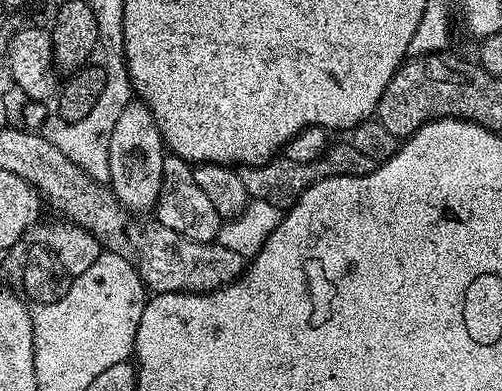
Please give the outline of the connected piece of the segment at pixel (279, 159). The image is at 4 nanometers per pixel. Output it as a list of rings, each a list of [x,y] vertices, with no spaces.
[[[345,142],[345,144],[332,143],[327,151],[313,162],[289,162],[289,158],[279,154],[264,164],[240,167],[238,174],[251,200],[269,202],[273,207],[286,210],[295,203],[296,198],[306,188],[313,186],[319,180],[330,176],[367,176],[376,166],[376,162],[368,155],[361,154],[357,146]]]

